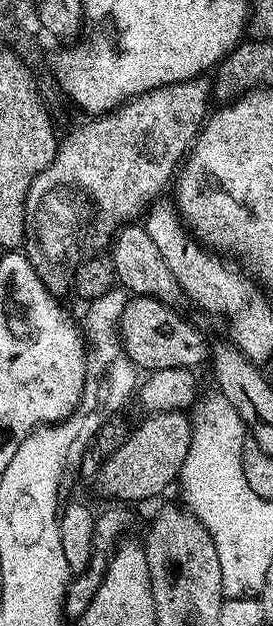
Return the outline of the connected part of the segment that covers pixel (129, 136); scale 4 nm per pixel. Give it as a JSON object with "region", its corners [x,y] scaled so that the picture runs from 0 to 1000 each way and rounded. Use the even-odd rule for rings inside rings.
{"region":[[[747,123],[626,133],[505,152],[495,158],[308,196],[216,227],[183,265],[125,283],[92,321],[92,379],[81,404],[125,423],[125,436],[176,463],[234,474],[267,457],[267,435],[315,419],[399,399],[443,359],[509,351],[571,323],[601,297],[634,291],[667,256],[714,230],[766,182],[762,158],[780,157],[777,133]]]}

